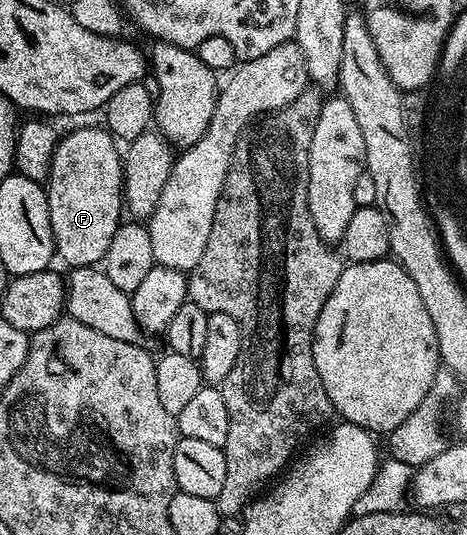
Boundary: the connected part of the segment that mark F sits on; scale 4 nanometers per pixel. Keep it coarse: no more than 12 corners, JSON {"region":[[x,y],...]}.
{"region":[[100,125],[58,141],[53,249],[97,266],[123,224],[123,154]]}

